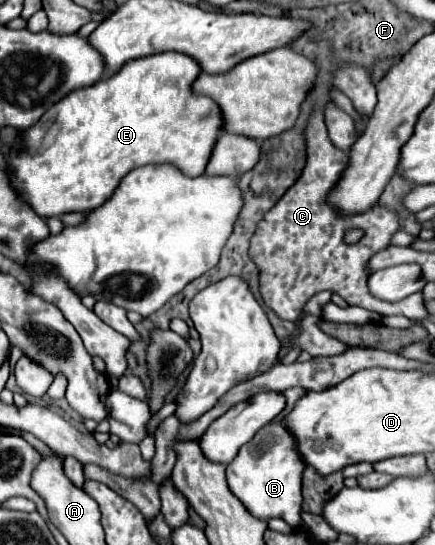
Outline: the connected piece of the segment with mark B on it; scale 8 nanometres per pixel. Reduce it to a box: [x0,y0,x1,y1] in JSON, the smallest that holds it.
[227,422,305,528]

